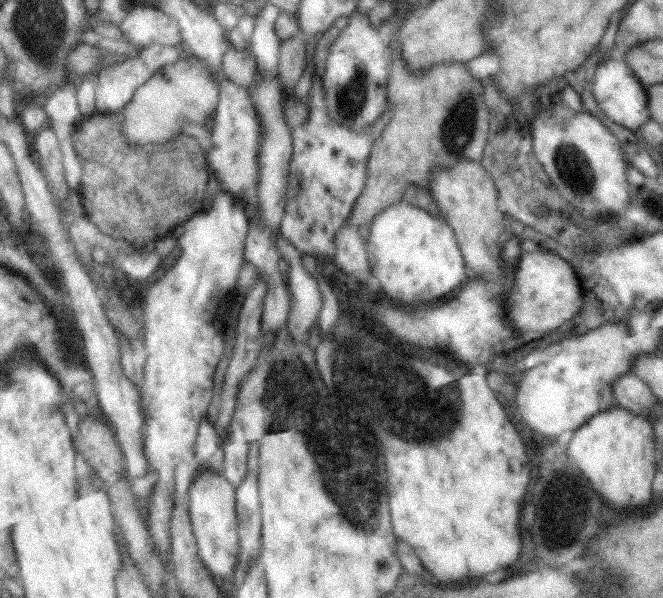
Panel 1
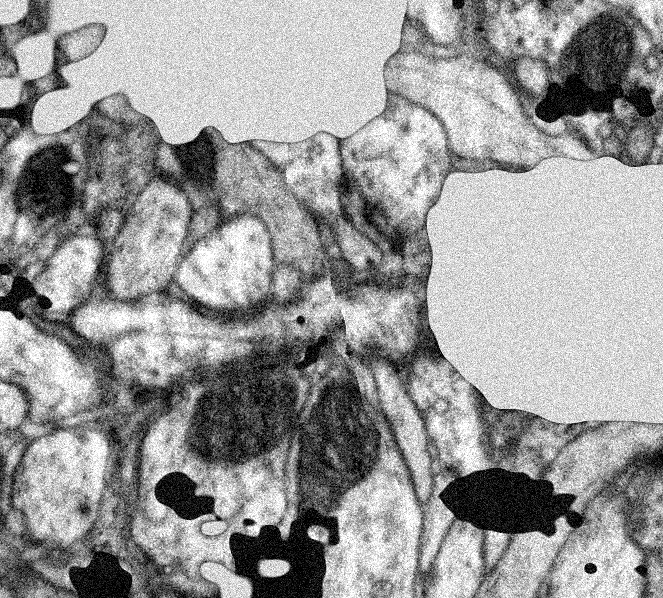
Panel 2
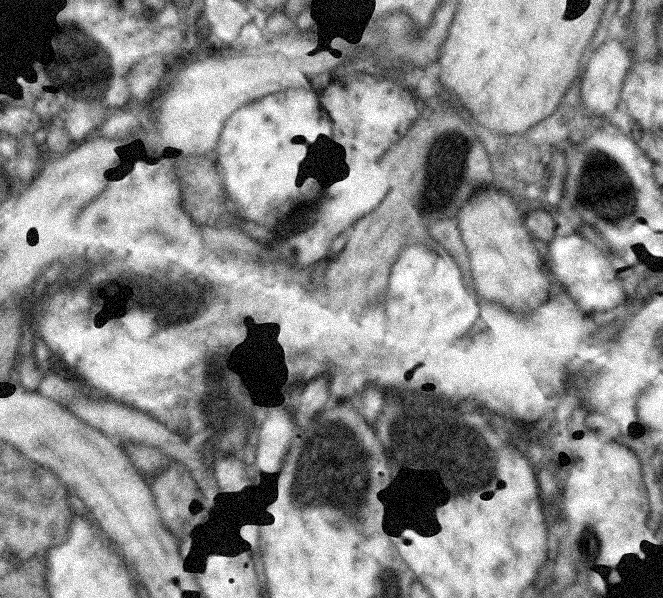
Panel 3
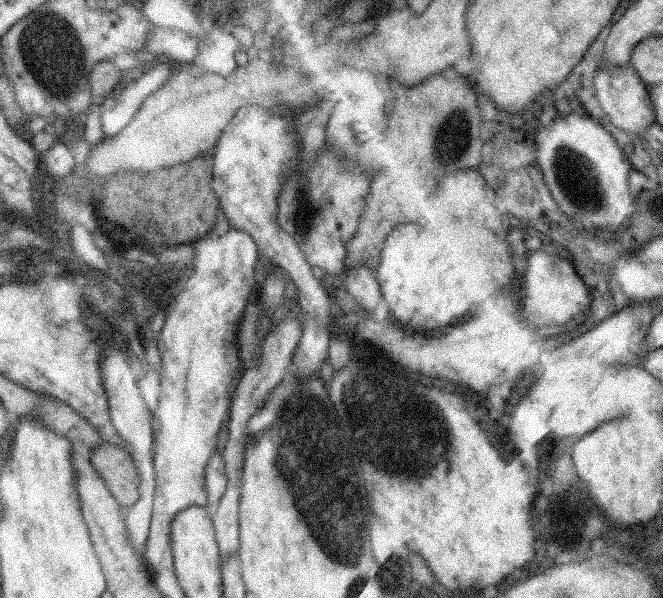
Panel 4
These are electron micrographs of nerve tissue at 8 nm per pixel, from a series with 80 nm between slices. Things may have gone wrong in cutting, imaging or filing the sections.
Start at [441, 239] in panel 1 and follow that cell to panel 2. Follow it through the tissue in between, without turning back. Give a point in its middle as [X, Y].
[231, 271]

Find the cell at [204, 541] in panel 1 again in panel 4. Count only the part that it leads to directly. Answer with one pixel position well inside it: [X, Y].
[195, 557]

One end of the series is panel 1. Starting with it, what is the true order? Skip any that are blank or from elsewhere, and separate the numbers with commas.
1, 4, 2, 3

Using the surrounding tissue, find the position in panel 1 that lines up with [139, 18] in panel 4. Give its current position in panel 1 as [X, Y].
[132, 0]

